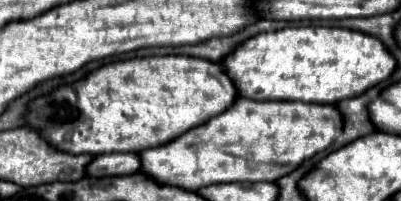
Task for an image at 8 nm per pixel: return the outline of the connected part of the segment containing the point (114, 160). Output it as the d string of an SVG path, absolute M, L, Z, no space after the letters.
M137 153L97 155L85 169L87 177L115 177L137 173Z

